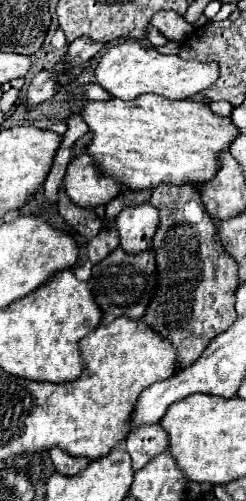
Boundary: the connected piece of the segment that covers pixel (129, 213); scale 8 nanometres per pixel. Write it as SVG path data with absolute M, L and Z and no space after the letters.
M144 202L140 206L124 208L120 218L114 220L114 226L120 232L120 246L126 252L144 252L160 228L160 218L156 208L150 202Z

